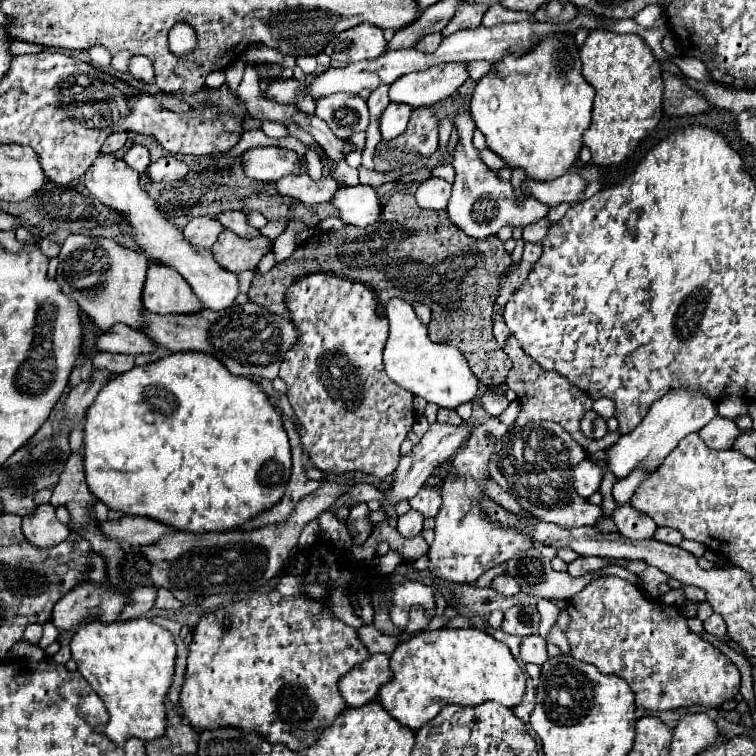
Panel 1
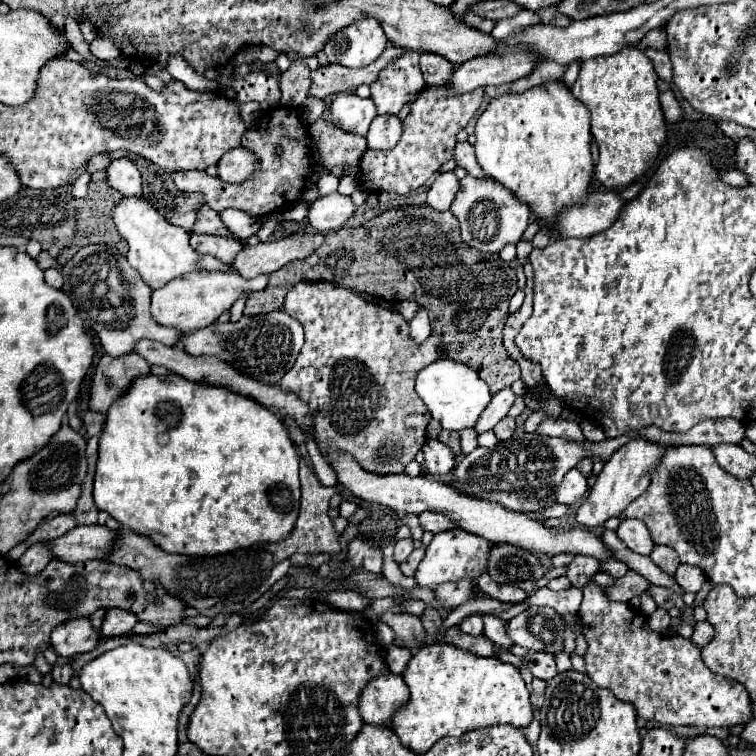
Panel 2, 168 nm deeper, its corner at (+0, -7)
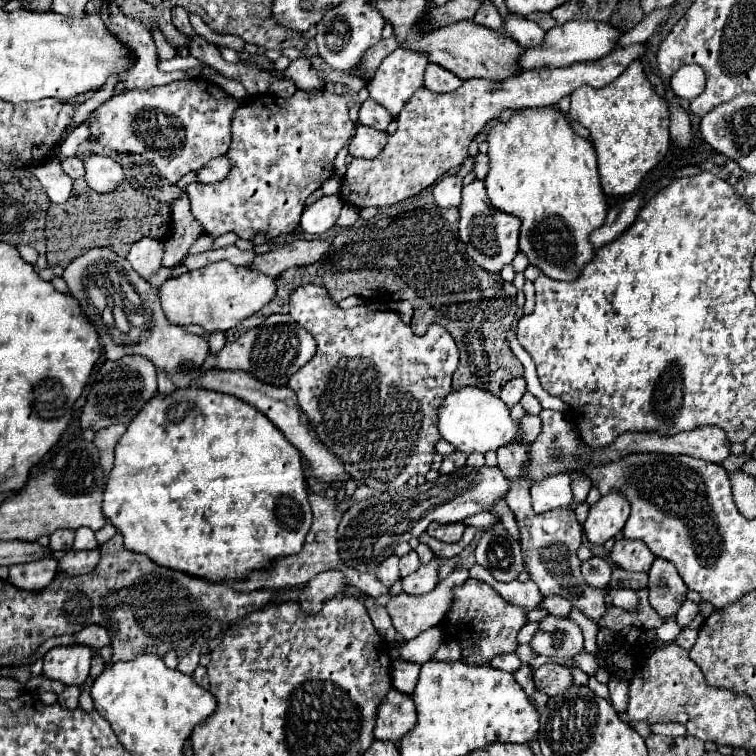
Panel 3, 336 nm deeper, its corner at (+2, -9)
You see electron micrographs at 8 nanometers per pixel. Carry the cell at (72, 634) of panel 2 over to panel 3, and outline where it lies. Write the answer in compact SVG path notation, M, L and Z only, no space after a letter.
M55 647L43 657L43 677L61 681L63 685L77 685L83 687L89 677L91 667L91 651L87 647Z

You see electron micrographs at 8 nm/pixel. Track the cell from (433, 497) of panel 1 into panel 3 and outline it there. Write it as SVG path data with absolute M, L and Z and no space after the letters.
M433 523L427 533L443 543L457 543L461 539L465 531L465 525L463 523L455 523L455 525L439 525L439 523Z

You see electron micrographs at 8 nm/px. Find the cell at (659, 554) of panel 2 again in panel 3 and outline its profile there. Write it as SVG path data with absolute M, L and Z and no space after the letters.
M655 559L649 571L649 603L663 621L677 615L681 603L687 599L687 585L679 577L675 565L665 559Z

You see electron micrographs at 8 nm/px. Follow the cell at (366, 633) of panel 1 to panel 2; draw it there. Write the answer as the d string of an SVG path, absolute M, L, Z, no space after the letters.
M391 643L391 645L387 645L387 647L383 649L383 659L385 659L387 667L389 667L393 673L401 675L403 669L405 669L405 665L407 665L407 661L411 659L411 651L405 649L405 647L397 647L397 645Z

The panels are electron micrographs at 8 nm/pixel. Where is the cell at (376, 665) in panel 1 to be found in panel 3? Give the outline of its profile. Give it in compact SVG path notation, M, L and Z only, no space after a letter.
M391 689L377 713L375 739L399 743L415 727L415 721L417 713L411 697Z

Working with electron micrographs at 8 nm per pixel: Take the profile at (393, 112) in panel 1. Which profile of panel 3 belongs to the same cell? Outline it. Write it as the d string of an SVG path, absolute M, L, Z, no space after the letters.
M357 125L355 135L351 137L351 143L349 143L349 153L353 157L375 159L381 153L381 149L385 147L385 143L387 143L387 133Z

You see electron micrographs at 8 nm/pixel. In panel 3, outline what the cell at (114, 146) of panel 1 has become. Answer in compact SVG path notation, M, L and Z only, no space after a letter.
M59 155L59 161L61 161L61 165L63 165L63 171L65 171L71 179L85 177L85 169L83 169L83 161L81 161L81 159Z

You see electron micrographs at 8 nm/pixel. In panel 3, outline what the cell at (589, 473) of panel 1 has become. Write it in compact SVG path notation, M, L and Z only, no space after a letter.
M551 475L543 481L531 485L531 499L535 513L545 513L557 507L571 505L571 477L569 475Z

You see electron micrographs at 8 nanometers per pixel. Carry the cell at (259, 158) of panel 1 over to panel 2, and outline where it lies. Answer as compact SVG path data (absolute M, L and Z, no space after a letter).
M237 147L219 159L219 179L227 183L241 183L241 179L249 179L253 171L257 171L257 159L253 159L253 151L245 151L243 147Z

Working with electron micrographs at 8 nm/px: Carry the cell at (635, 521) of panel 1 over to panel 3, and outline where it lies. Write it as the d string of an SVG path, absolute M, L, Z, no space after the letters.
M619 539L611 551L611 561L633 573L649 573L655 555L643 545L643 541L631 541L631 539Z

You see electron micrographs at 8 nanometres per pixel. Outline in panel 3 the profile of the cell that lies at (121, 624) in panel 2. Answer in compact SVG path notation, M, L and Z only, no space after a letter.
M89 625L83 631L75 633L75 643L73 645L83 645L83 647L99 651L101 647L107 647L109 643L111 643L111 639L107 635L107 629L99 627L99 625Z

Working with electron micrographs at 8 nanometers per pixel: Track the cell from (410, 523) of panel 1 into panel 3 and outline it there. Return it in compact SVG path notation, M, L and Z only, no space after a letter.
M395 555L387 557L387 559L379 565L379 569L377 569L377 579L379 579L385 587L391 587L395 581L401 579L401 575L399 575L399 559L397 559Z

